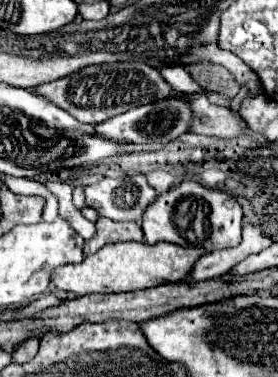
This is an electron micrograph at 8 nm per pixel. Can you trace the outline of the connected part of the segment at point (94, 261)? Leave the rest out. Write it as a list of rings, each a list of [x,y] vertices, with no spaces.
[[[113,243],[105,245],[93,255],[87,255],[77,265],[61,265],[53,271],[51,285],[75,293],[75,295],[87,295],[87,293],[125,293],[135,289],[147,289],[163,283],[177,283],[181,281],[193,267],[193,263],[203,255],[203,249],[197,247],[177,247],[173,243]]]

